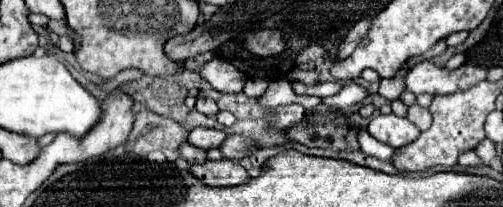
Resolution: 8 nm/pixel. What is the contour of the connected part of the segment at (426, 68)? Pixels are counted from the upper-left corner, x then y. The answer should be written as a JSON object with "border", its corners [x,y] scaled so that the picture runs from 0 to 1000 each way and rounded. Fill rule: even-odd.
{"border":[[[837,300],[813,338],[805,415],[821,454],[905,454],[968,386],[968,329],[948,309],[920,309],[909,338],[889,338],[861,300]]]}

